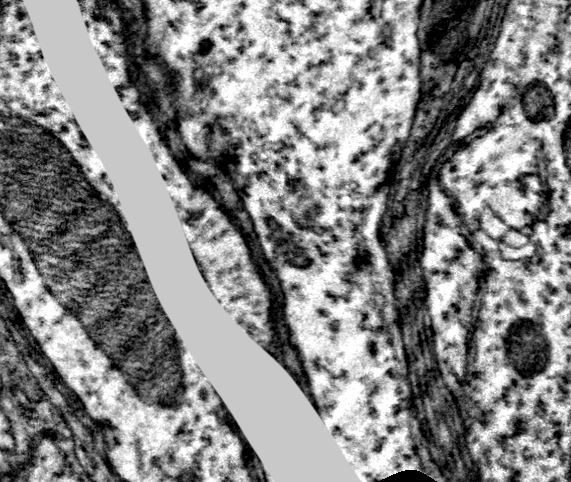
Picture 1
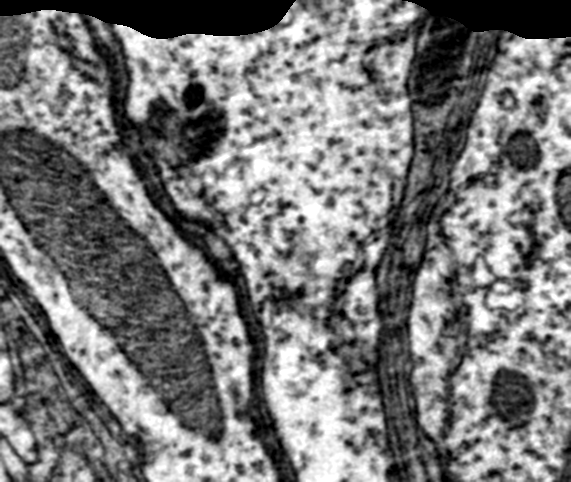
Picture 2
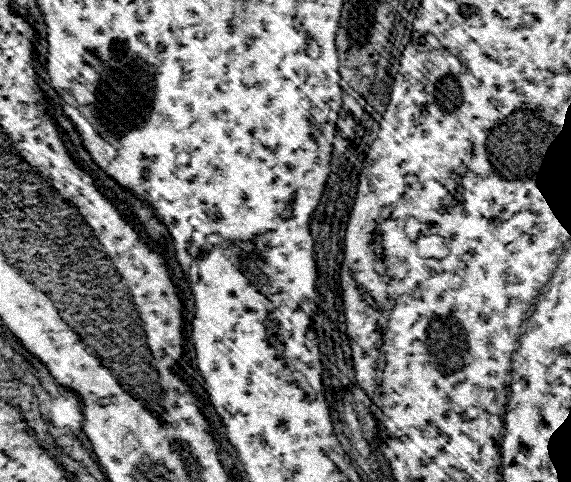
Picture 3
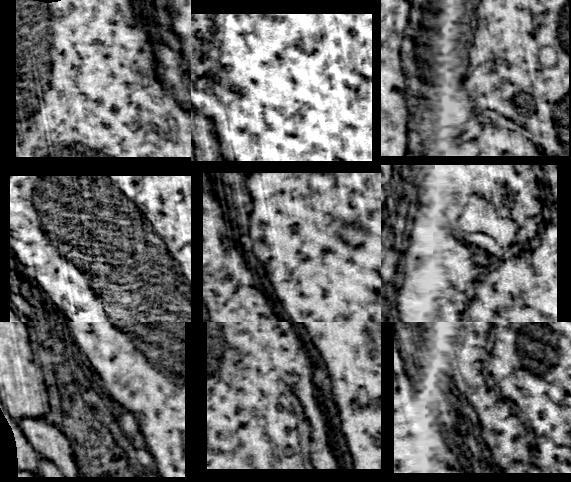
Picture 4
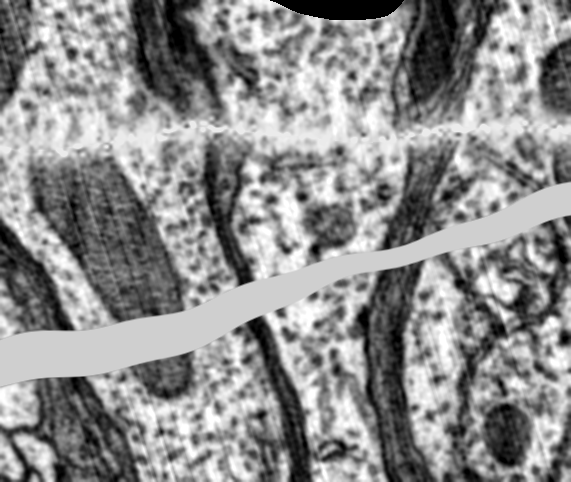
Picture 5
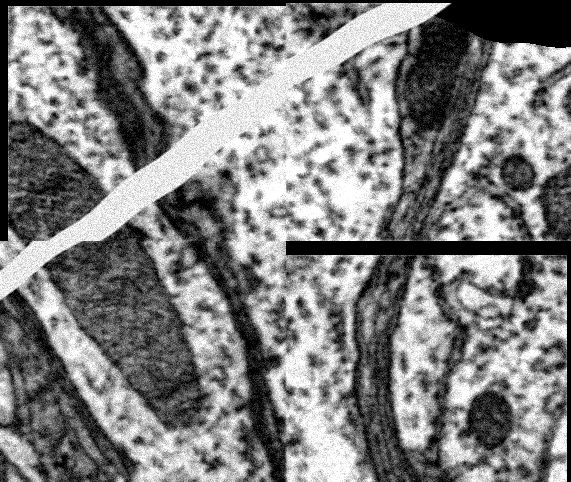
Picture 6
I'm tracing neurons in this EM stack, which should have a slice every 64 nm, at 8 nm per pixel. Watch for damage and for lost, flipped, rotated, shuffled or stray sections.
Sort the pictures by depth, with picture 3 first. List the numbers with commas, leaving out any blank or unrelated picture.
3, 2, 1, 6, 4, 5

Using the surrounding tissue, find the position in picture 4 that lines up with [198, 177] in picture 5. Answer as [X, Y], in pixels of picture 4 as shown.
[214, 200]

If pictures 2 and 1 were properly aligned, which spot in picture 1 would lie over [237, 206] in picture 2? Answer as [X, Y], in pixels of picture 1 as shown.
[245, 159]

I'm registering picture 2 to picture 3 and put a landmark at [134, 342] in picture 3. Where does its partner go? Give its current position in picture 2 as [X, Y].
[202, 384]

